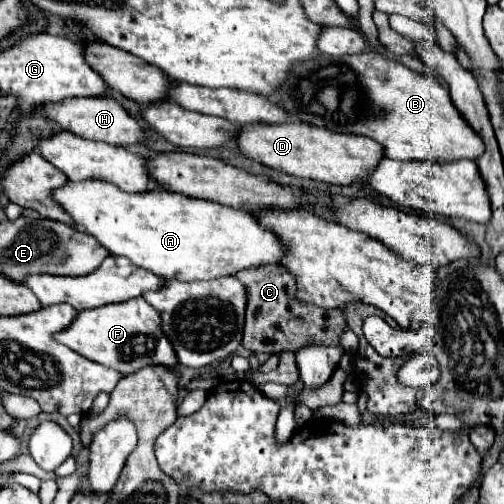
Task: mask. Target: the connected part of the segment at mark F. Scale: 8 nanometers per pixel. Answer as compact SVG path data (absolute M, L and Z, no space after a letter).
M142 297L126 303L104 305L88 311L80 311L74 323L56 335L60 343L66 343L72 351L96 361L100 365L118 369L124 375L136 373L146 365L164 365L174 369L178 357L174 357L174 347L164 335L160 325L160 313L150 307Z

